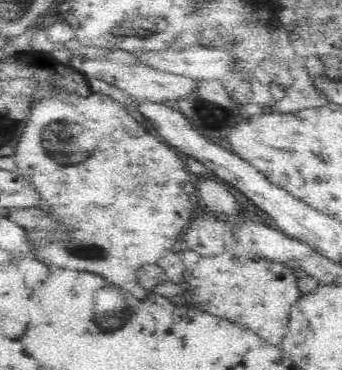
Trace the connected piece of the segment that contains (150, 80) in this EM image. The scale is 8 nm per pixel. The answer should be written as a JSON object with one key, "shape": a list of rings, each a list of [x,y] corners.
{"shape":[[[112,62],[108,72],[114,76],[114,80],[108,82],[120,90],[126,90],[130,98],[136,98],[138,102],[177,101],[188,96],[188,93],[198,86],[198,80],[166,73],[145,65],[131,66]]]}

